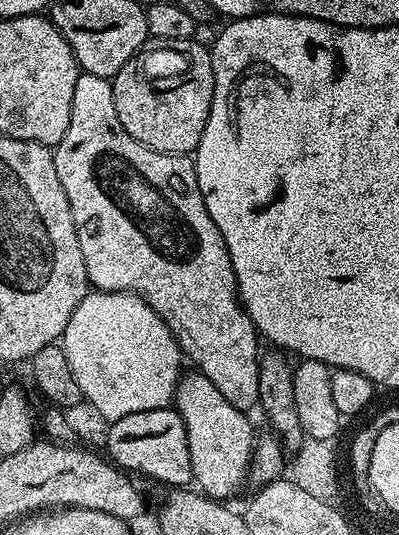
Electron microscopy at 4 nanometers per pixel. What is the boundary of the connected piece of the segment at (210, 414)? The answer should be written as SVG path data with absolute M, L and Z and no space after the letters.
M187 372L180 377L173 408L185 424L194 485L209 498L231 499L249 476L251 456L257 441L254 424L247 419L244 411L229 404L229 400L217 392L214 384L198 372Z

